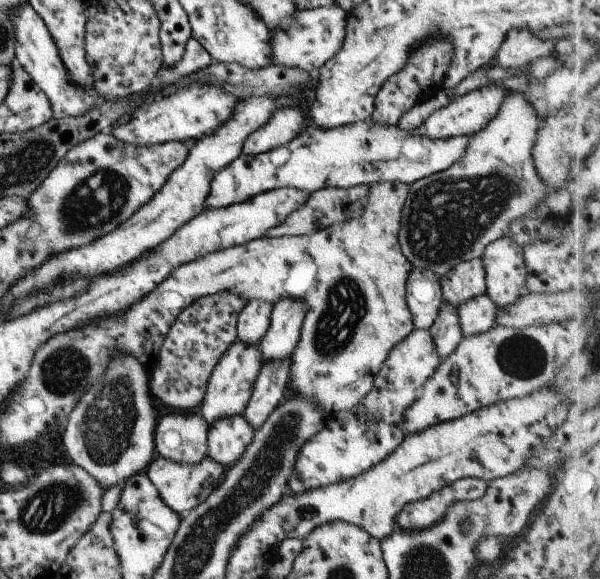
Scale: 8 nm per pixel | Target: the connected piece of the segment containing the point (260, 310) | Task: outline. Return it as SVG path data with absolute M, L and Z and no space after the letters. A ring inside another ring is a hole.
M250 300L237 319L237 340L247 346L258 345L268 331L272 310L268 302Z

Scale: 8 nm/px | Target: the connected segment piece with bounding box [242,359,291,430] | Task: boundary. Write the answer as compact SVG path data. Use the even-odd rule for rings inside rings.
M291 360L264 363L251 390L251 398L242 414L254 430L258 429L268 416L287 397L290 386Z

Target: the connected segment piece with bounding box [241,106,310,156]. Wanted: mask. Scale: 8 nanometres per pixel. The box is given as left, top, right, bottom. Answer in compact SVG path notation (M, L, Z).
M300 108L277 109L266 125L260 126L243 143L242 153L247 156L260 155L291 142L310 124L300 112Z

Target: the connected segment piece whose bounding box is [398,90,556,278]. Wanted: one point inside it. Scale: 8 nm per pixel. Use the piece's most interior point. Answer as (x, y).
(451, 217)

